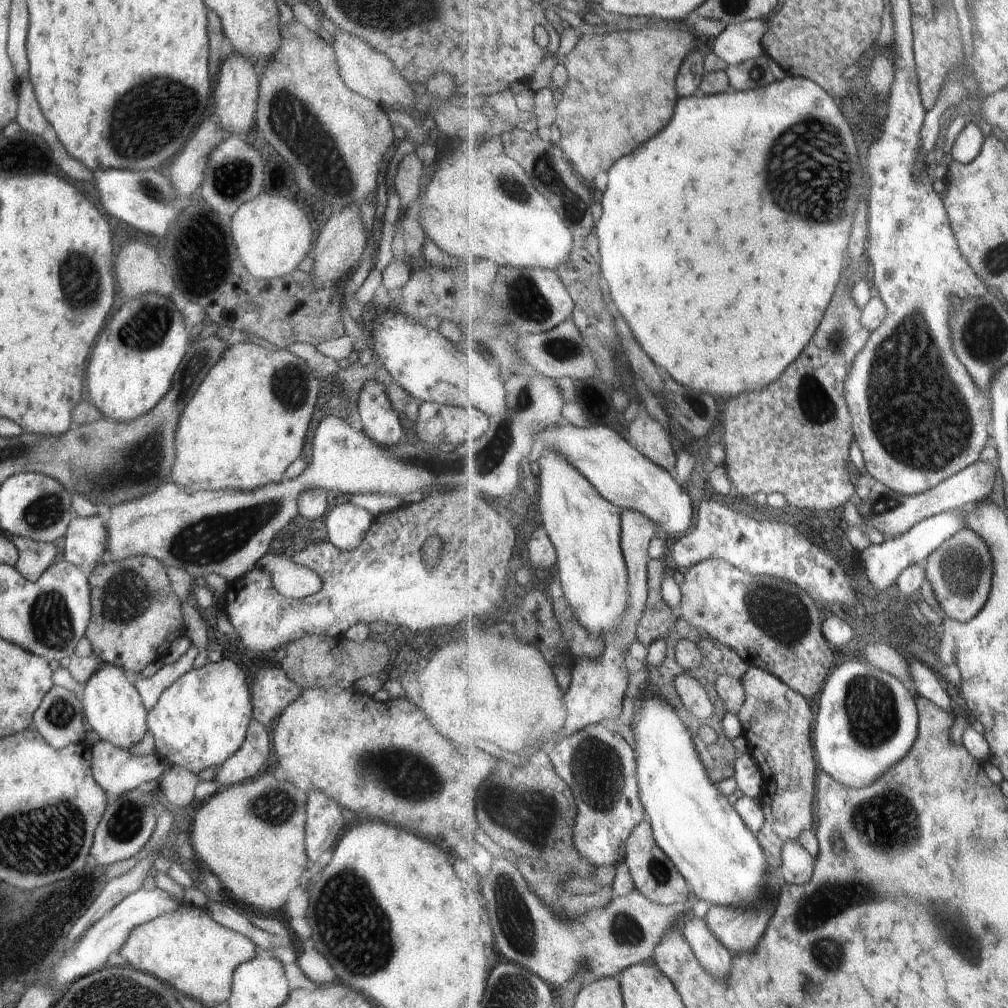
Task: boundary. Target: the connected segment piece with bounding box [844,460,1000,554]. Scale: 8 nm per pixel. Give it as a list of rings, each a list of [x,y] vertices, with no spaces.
[[[995,460],[977,461],[974,465],[968,466],[965,470],[942,482],[937,488],[911,497],[874,480],[869,498],[861,501],[860,505],[857,506],[860,523],[857,525],[848,524],[847,529],[844,530],[846,538],[849,543],[851,542],[857,548],[859,554],[874,544],[867,528],[874,529],[875,532],[879,532],[881,536],[886,538],[905,534],[916,524],[922,523],[932,516],[965,508],[991,497],[992,493],[998,488],[996,479],[999,474],[1000,471],[995,466]]]

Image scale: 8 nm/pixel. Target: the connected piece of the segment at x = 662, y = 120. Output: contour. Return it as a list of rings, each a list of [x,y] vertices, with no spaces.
[[[622,23],[622,29],[607,36],[583,35],[563,62],[569,78],[558,103],[555,124],[561,134],[559,144],[587,184],[595,180],[599,172],[607,173],[619,159],[635,152],[670,123],[680,98],[676,84],[682,64],[693,51],[703,47],[703,40],[681,25],[648,23],[639,30]]]

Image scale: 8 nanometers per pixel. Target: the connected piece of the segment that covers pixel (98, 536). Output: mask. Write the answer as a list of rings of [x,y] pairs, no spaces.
[[[104,515],[74,517],[63,534],[63,560],[73,566],[97,564],[105,552]]]

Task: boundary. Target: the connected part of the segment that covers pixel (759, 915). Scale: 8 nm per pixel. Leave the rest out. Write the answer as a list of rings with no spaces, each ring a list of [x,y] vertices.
[[[773,903],[761,905],[758,911],[713,905],[705,915],[705,920],[732,954],[738,955],[756,951],[759,941],[767,934],[775,909]]]

